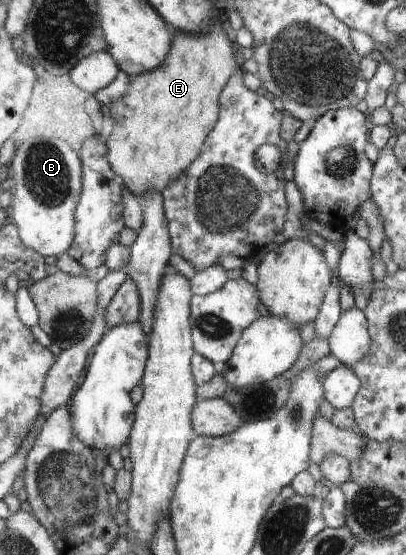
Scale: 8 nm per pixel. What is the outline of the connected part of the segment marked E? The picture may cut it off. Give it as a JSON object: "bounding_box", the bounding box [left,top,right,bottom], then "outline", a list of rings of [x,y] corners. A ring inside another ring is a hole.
{"bounding_box":[106,22,238,199],"outline":[[[220,22],[212,26],[208,34],[190,34],[179,30],[177,33],[163,64],[156,70],[131,76],[128,94],[109,106],[111,116],[106,132],[107,160],[121,186],[126,186],[139,199],[144,198],[150,188],[162,193],[166,186],[176,182],[194,159],[200,156],[202,143],[214,128],[219,115],[220,93],[228,78],[238,68],[232,42],[228,40],[228,34],[220,26]]]}

